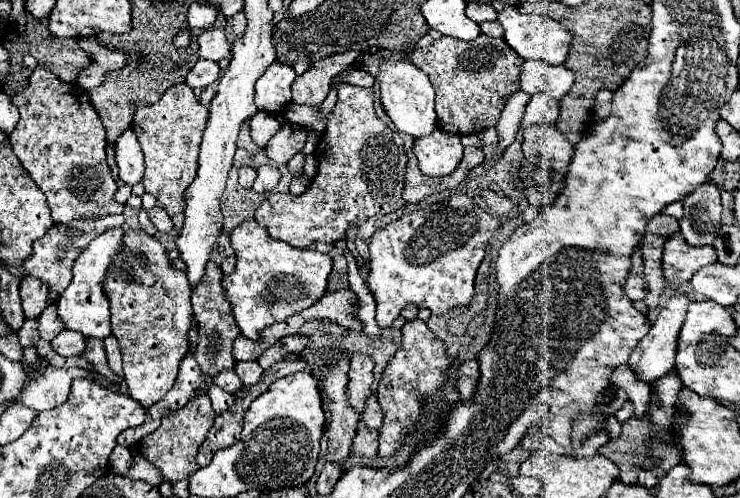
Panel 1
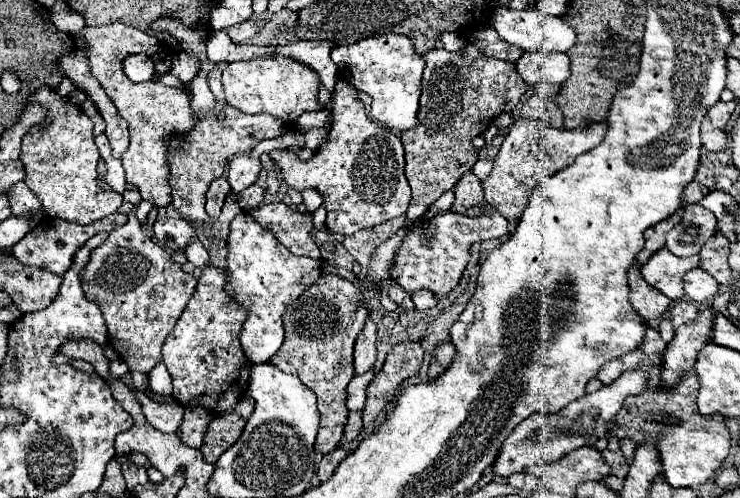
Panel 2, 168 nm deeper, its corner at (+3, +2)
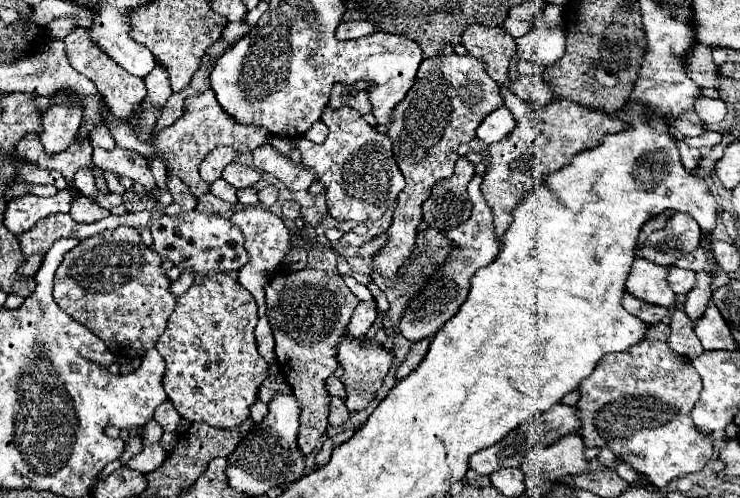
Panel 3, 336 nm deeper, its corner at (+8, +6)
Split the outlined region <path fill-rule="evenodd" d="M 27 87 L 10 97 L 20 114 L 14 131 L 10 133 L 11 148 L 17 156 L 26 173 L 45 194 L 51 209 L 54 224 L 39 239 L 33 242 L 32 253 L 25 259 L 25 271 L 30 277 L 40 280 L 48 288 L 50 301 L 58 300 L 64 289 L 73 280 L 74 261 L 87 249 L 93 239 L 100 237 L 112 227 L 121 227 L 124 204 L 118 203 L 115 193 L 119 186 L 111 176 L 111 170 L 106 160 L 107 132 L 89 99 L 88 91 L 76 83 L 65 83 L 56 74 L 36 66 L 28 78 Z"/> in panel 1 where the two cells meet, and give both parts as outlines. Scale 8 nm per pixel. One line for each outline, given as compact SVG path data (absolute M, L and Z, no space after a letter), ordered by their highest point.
M36 66L28 78L27 87L10 97L20 114L14 131L10 133L11 148L26 173L45 194L54 224L65 224L76 219L95 219L123 214L124 204L118 203L115 193L119 186L111 176L106 160L107 132L89 99L88 91L76 83L65 83L56 74Z
M116 214L95 219L76 219L65 224L53 224L46 233L33 242L32 253L29 254L28 259L25 259L26 273L46 285L50 301L58 300L73 280L72 270L77 257L87 249L93 239L100 237L112 227L123 226L124 221L123 214Z

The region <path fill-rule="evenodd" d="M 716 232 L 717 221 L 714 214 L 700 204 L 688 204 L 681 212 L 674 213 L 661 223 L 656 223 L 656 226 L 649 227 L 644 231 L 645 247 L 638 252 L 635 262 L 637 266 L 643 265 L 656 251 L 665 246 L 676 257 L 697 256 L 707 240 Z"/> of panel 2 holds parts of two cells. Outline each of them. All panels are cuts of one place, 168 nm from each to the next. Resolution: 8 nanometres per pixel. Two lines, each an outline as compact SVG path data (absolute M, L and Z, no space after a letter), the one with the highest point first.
M688 204L681 211L679 226L666 234L665 246L676 257L697 256L708 239L717 232L714 214L700 204Z
M677 212L664 219L661 223L656 223L656 226L649 227L649 229L644 231L645 247L643 247L642 251L639 251L636 256L635 262L637 266L646 263L656 251L665 247L666 234L668 234L674 226L679 226L681 219L681 212Z

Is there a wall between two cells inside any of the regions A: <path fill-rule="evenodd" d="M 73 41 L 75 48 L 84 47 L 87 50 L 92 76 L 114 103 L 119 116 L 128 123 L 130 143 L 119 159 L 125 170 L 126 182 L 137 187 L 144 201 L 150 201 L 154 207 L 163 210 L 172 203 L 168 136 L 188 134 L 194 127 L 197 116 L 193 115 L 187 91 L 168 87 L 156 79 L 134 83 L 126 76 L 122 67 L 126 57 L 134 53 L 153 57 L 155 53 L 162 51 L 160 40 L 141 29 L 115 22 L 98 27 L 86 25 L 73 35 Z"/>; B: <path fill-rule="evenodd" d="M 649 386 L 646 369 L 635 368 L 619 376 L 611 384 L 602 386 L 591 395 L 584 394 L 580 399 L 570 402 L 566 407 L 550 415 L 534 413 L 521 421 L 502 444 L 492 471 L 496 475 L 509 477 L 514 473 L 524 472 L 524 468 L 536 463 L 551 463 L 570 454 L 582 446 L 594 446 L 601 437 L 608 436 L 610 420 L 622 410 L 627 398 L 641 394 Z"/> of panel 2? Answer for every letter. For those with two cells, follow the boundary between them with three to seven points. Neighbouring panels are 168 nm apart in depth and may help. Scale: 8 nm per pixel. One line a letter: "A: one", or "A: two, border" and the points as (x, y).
A: one
B: one

